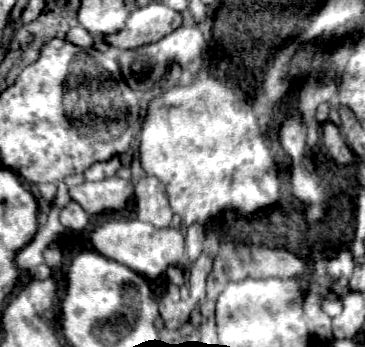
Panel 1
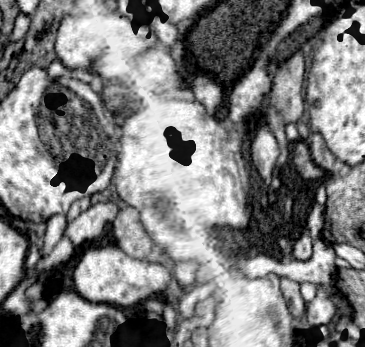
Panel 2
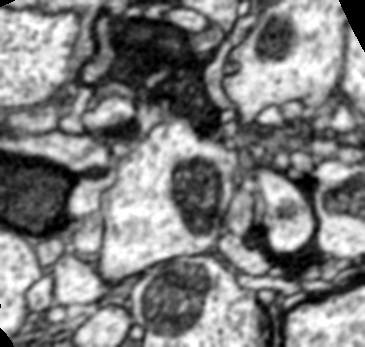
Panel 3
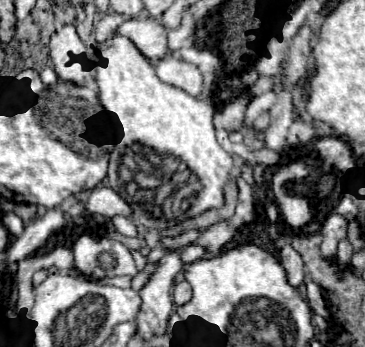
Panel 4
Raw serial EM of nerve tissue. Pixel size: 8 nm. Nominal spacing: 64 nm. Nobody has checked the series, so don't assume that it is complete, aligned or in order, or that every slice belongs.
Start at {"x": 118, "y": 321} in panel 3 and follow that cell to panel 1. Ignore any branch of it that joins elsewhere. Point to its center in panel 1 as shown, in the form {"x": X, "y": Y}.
{"x": 104, "y": 16}

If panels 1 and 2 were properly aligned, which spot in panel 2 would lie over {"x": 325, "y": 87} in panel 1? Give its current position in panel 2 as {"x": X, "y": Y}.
{"x": 294, "y": 107}

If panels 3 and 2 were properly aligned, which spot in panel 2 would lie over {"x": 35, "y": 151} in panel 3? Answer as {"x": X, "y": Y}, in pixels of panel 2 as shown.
{"x": 264, "y": 59}

